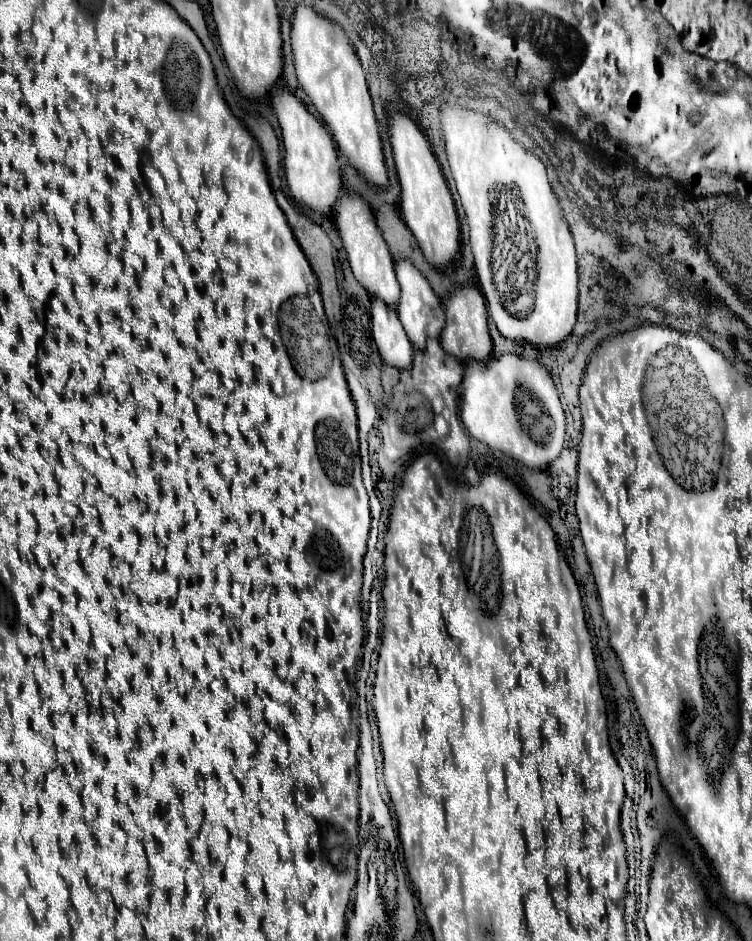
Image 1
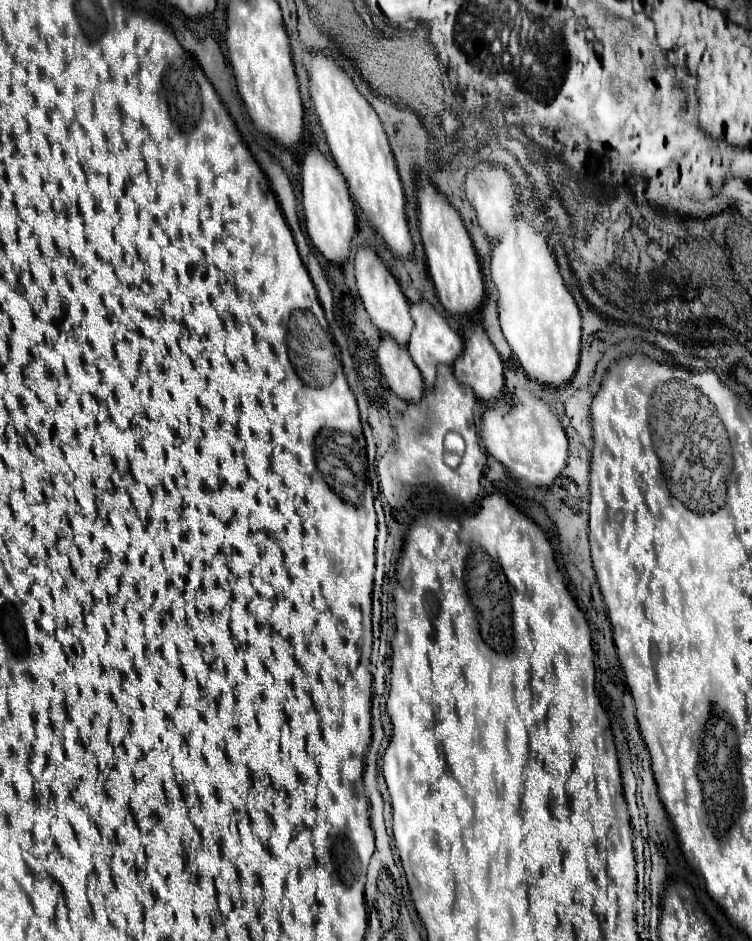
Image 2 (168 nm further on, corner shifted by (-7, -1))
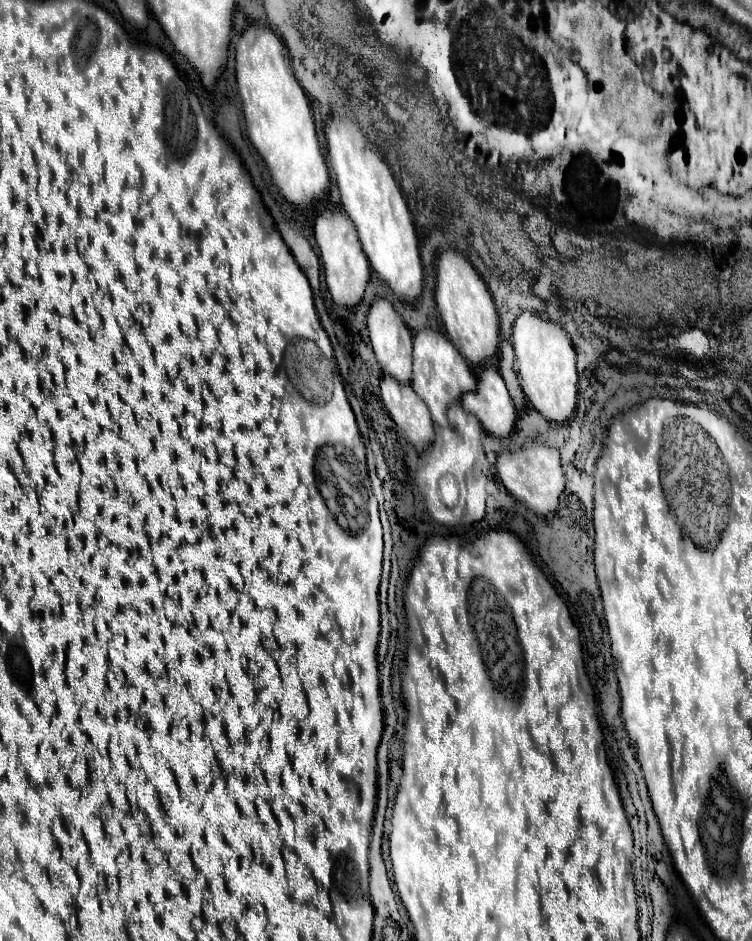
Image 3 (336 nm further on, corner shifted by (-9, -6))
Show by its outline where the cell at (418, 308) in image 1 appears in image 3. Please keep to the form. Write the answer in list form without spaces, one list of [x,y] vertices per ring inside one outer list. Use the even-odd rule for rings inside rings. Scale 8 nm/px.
[[[422,329],[414,335],[414,371],[412,373],[414,373],[412,389],[428,405],[432,421],[438,427],[448,427],[448,419],[446,419],[448,407],[460,401],[464,393],[476,389],[476,377],[472,375],[472,369],[468,367],[466,359],[458,353],[458,349],[444,333],[438,333],[432,329]]]

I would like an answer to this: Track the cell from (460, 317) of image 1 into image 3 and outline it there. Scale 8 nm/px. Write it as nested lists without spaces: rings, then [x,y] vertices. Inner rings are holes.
[[[482,367],[478,373],[478,387],[474,393],[462,397],[462,407],[474,415],[482,429],[492,437],[508,437],[514,433],[516,409],[496,367]]]

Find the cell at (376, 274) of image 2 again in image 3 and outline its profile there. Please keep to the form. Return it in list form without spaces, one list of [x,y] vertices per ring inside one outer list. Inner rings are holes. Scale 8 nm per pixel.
[[[374,299],[368,313],[368,331],[382,373],[396,379],[398,383],[410,383],[412,381],[412,335],[410,329],[404,325],[402,317],[394,311],[390,301]]]

